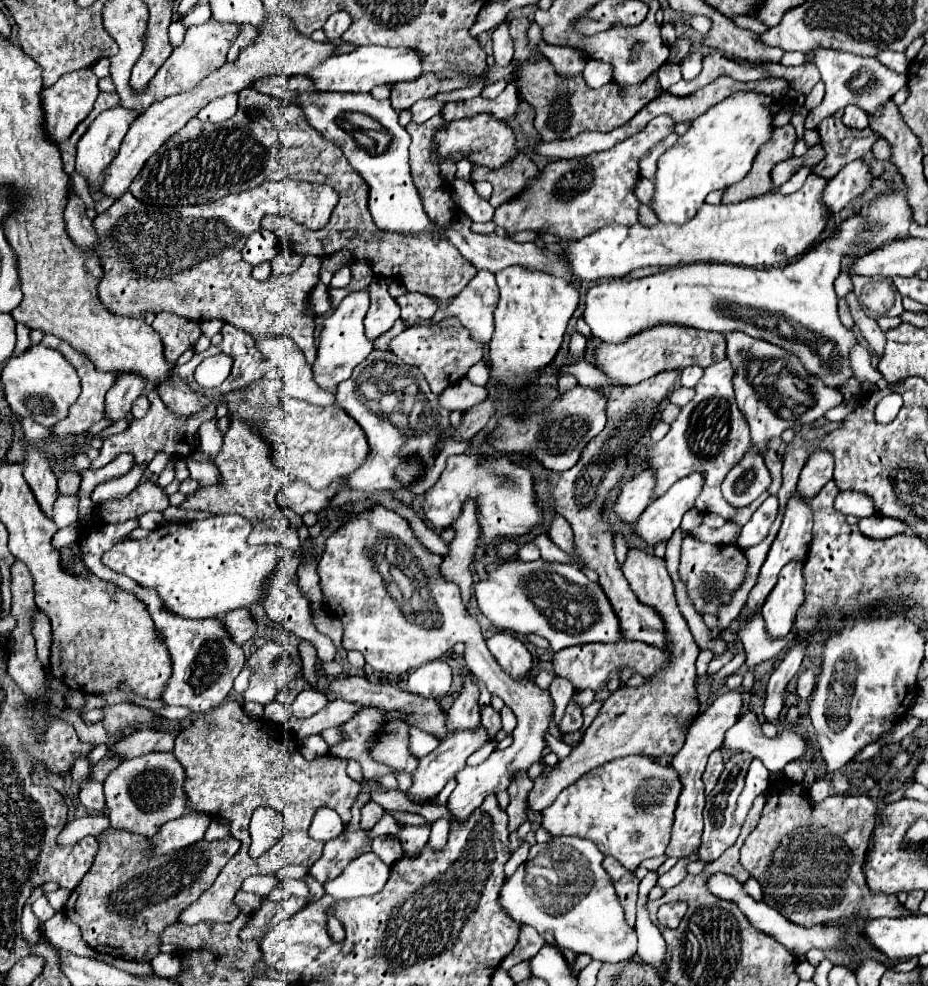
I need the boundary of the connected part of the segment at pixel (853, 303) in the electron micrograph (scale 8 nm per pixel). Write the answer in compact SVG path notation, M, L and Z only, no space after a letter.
M849 292L845 296L845 300L847 300L847 308L849 308L855 324L861 328L863 338L871 344L871 348L877 352L877 356L881 356L883 354L883 348L885 348L885 332L877 326L877 322L873 318L869 318L865 314L865 310L861 308L861 304L857 302L857 298L855 298L853 292Z

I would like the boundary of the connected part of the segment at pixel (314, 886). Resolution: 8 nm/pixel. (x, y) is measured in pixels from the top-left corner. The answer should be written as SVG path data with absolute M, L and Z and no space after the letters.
M305 876L305 882L307 882L307 886L309 886L309 892L313 894L313 896L307 896L307 898L305 898L305 902L307 902L307 904L311 904L311 902L319 900L319 898L325 894L325 888L323 888L323 884L321 884L321 882L317 882L315 878L311 878L311 876Z

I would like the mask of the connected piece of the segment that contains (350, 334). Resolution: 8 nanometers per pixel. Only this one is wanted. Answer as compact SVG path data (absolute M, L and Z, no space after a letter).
M361 290L355 294L349 294L341 300L341 304L331 312L331 316L325 320L319 344L317 344L317 356L313 362L313 380L321 386L327 388L329 392L335 392L337 384L341 380L347 380L351 372L355 370L357 364L361 364L371 352L373 344L363 336L363 316L369 308L369 292Z

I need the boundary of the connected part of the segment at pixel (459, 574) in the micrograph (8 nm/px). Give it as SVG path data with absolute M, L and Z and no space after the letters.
M466 501L459 518L452 526L455 530L455 540L449 544L449 556L441 564L443 576L461 588L465 604L471 598L473 578L469 565L472 563L479 540L479 523L476 514L475 502Z

